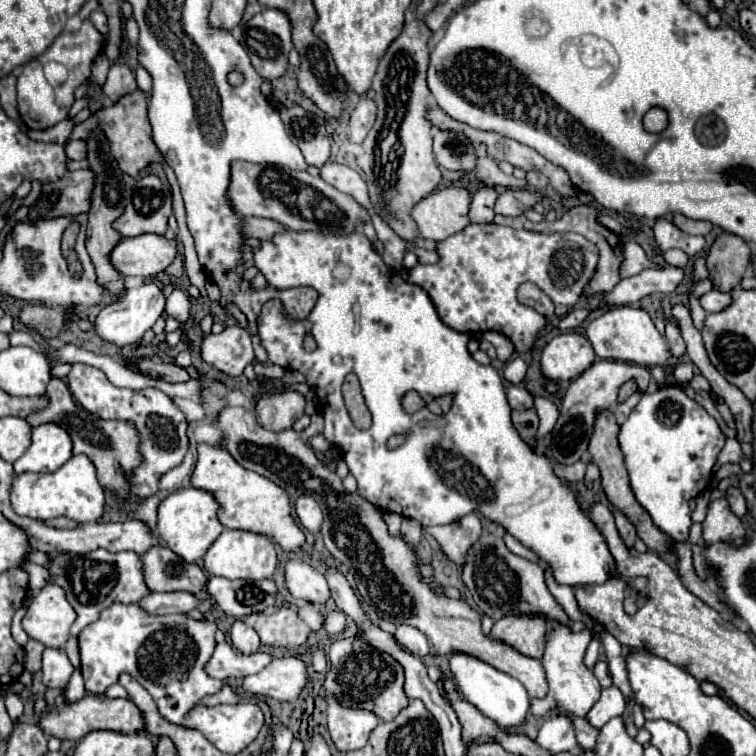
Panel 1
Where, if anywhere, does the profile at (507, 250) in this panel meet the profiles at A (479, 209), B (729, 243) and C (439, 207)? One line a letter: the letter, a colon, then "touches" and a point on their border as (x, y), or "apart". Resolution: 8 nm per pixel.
A: touches (481, 222)
B: apart
C: touches (454, 234)

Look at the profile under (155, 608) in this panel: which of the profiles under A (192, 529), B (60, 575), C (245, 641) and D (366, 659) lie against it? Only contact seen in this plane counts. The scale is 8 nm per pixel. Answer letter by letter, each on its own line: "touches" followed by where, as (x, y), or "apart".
A: apart
B: touches (141, 597)
C: apart
D: apart

